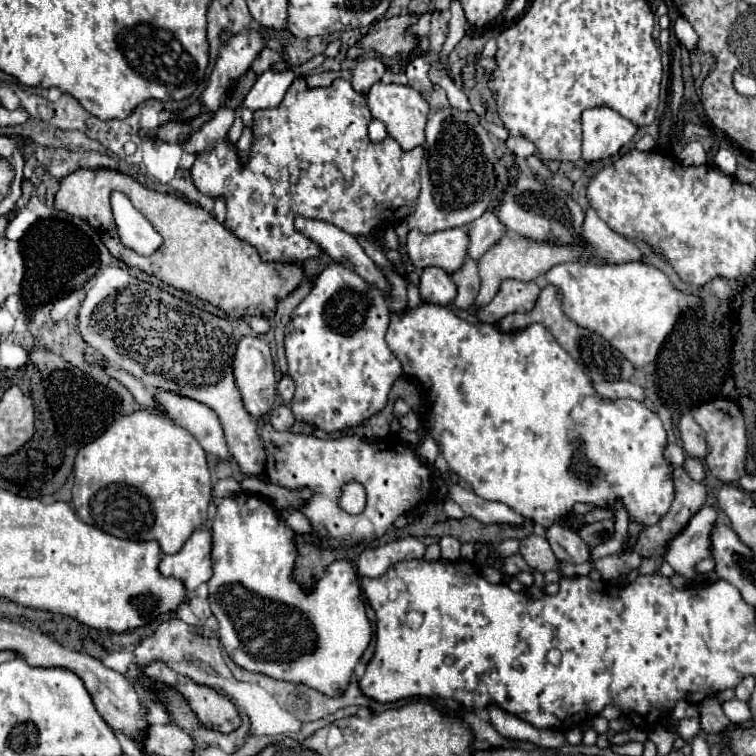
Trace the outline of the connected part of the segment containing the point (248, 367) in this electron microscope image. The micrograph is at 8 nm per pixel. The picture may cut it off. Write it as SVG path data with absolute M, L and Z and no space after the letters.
M262 337L240 339L238 349L236 349L236 357L234 357L234 377L236 377L238 389L242 393L242 401L244 401L246 411L252 417L264 417L274 405L276 375L274 375L274 361L272 361L270 347Z

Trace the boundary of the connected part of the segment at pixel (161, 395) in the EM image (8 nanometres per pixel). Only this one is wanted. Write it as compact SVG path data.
M156 391L156 401L172 421L194 435L206 453L212 453L218 461L228 461L232 457L218 415L210 407L168 391Z

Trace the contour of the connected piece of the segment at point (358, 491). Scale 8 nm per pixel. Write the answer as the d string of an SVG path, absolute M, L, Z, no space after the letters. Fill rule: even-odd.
M348 481L342 485L340 491L340 501L338 505L346 511L346 513L362 513L364 505L366 505L366 493L364 493L364 485L360 485L358 481Z

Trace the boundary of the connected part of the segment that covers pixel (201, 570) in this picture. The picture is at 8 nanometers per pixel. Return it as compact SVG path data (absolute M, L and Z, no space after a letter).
M196 529L178 553L164 555L160 573L184 581L188 591L206 583L212 577L212 529Z

